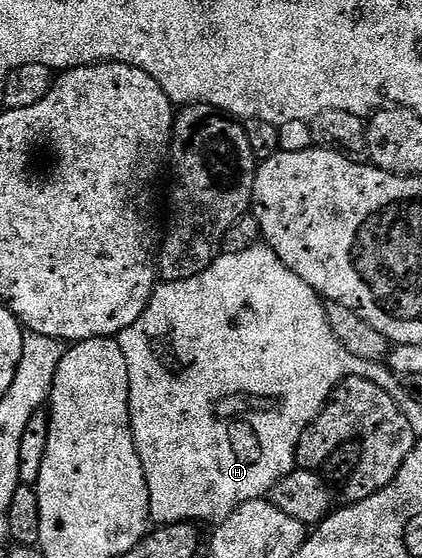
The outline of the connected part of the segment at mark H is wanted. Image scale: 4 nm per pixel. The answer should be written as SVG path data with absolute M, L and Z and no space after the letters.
M254 245L239 253L218 254L213 264L203 269L203 273L193 275L189 279L175 279L154 286L153 295L146 302L145 311L125 331L117 335L116 340L125 358L126 375L129 378L129 432L133 435L135 449L147 481L149 517L157 525L213 525L229 516L241 503L266 498L282 478L282 474L277 472L278 461L296 462L297 446L299 437L303 437L303 429L311 425L314 417L325 408L325 404L333 396L333 390L347 377L354 375L369 379L394 397L400 396L403 391L402 380L381 363L368 363L349 355L347 349L343 349L329 324L326 304L317 292L312 291L295 273L291 273L291 269L287 269L279 261L273 250L264 245Z

